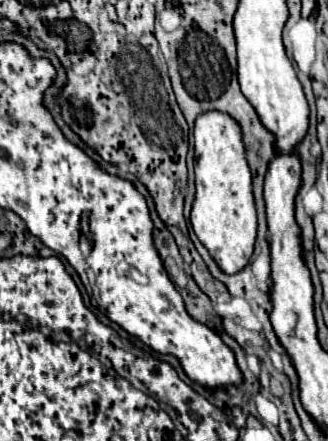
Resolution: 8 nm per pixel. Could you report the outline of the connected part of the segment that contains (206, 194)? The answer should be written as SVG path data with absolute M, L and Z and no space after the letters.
M206 112L196 118L196 198L190 222L198 240L208 248L222 272L240 272L254 250L256 208L252 196L252 174L246 162L240 126L224 112Z

